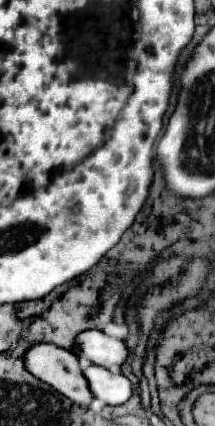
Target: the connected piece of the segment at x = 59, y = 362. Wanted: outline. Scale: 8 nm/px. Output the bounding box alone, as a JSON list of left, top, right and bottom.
[25,344,93,406]

